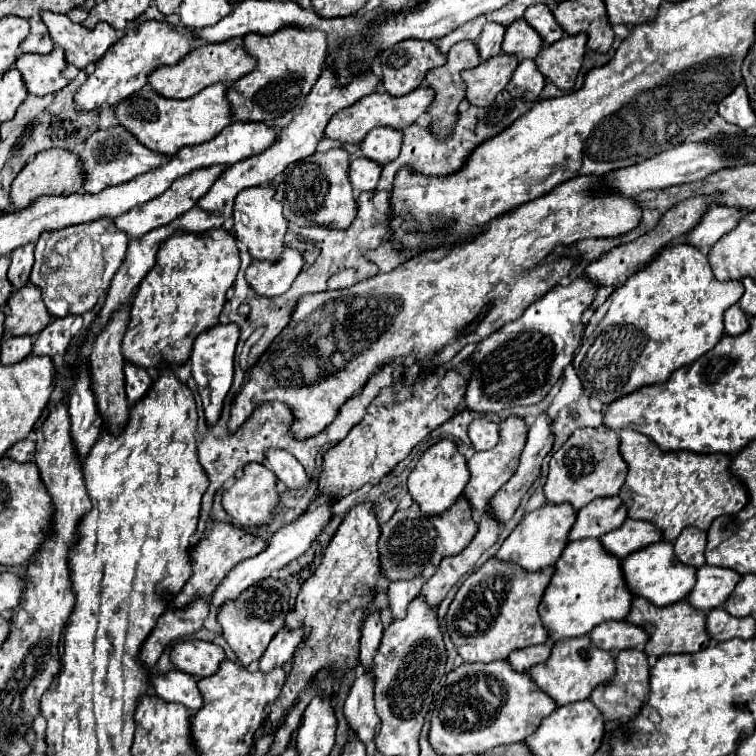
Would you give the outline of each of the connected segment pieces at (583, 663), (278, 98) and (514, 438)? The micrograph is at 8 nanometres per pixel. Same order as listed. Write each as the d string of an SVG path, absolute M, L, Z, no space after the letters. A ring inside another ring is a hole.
M576 637L576 639L564 639L554 645L552 655L546 663L534 665L528 675L532 681L546 693L550 695L556 705L568 705L574 701L584 701L596 689L600 683L606 683L614 675L614 655L608 651L602 651L590 643L590 639Z
M284 27L270 37L246 35L244 49L254 55L256 69L232 83L226 91L226 99L232 109L234 121L274 121L288 111L302 107L306 95L316 83L324 59L326 59L326 35L322 31L300 31L296 27ZM254 99L254 109L252 109Z
M508 417L506 421L500 423L500 441L498 441L498 445L494 449L490 449L490 451L476 451L468 459L470 481L468 481L462 495L470 503L474 515L482 515L488 501L492 499L492 495L502 487L502 483L506 483L514 475L516 465L518 465L518 457L520 457L520 453L524 449L524 443L526 443L526 423L524 423L524 419Z

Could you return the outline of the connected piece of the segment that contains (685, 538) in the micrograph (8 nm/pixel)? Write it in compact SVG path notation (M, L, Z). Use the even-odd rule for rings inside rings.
M686 527L674 541L674 555L680 563L698 569L704 565L704 547L706 533L696 527Z

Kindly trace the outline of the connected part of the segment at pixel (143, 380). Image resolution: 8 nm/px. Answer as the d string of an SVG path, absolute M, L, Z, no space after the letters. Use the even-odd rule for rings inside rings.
M222 227L206 233L176 231L162 243L156 265L146 273L132 299L130 323L122 341L130 405L134 405L136 399L140 401L152 385L146 373L148 367L158 367L162 361L182 365L190 357L196 335L218 323L218 315L226 303L226 291L234 285L238 267L236 237Z

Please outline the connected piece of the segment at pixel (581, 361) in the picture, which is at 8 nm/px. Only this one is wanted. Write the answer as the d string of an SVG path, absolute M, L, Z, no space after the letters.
M690 243L664 247L644 269L614 289L588 321L582 345L572 361L582 387L590 397L608 405L642 385L664 383L674 369L708 353L722 339L724 327L726 335L740 335L748 329L748 315L734 305L742 291L740 281L720 283L714 279L708 257L698 247Z

